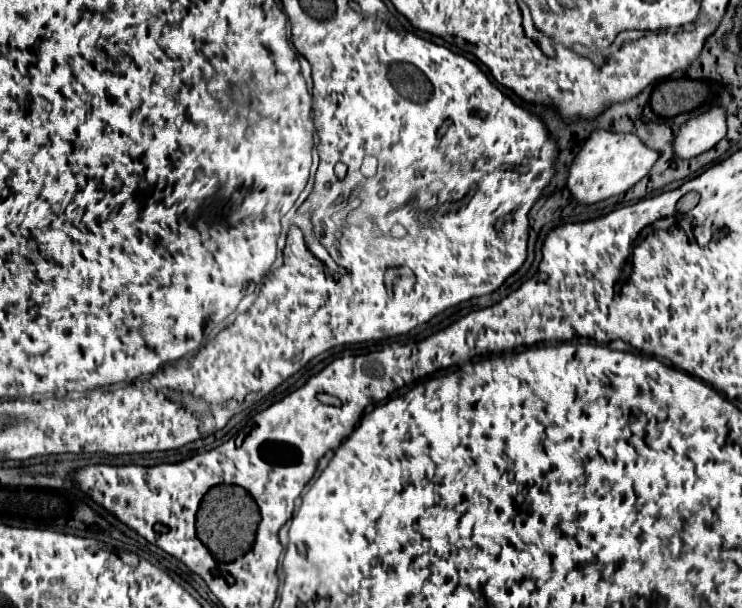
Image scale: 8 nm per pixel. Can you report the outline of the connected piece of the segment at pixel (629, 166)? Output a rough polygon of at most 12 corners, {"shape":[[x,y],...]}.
{"shape":[[594,130],[574,156],[572,196],[594,204],[652,168],[636,134]]}

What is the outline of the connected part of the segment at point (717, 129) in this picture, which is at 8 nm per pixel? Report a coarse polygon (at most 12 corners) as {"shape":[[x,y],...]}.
{"shape":[[726,108],[690,116],[672,150],[690,160],[726,136]]}

